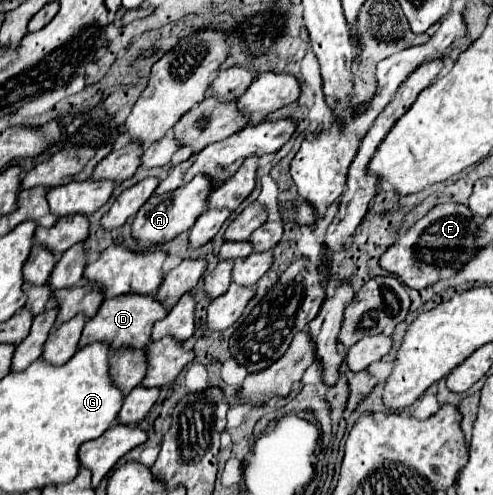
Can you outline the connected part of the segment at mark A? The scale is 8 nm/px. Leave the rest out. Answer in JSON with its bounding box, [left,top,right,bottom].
[132,174,214,248]

